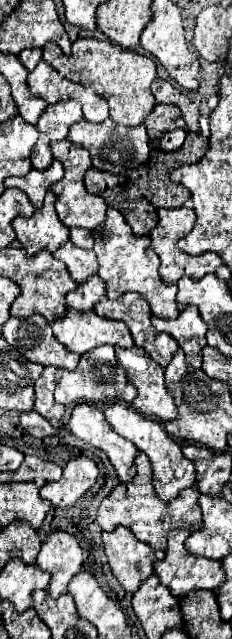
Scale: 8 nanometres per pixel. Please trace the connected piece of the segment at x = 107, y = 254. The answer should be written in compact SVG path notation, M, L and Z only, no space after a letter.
M108 208L104 224L96 228L94 232L94 252L98 256L98 276L106 282L106 294L108 298L118 298L124 292L138 292L148 304L154 316L160 318L176 318L180 314L176 292L178 288L174 284L164 284L158 266L160 258L156 252L148 252L150 248L150 236L136 236L132 228L126 224L124 216L116 212L114 208Z

